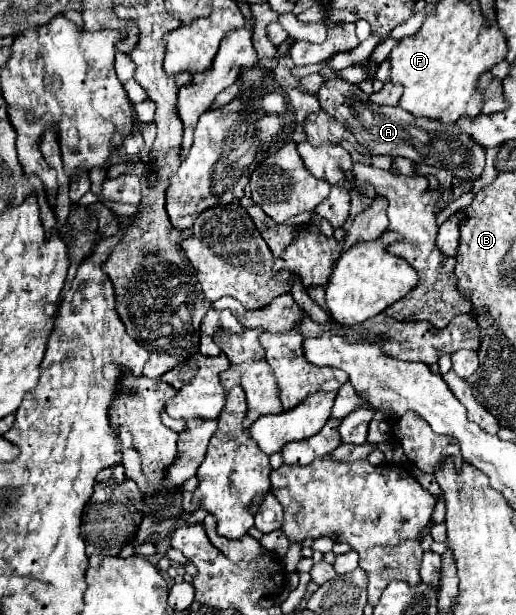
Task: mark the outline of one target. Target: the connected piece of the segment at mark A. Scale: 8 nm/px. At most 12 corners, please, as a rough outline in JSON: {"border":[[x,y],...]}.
{"border":[[327,63],[317,99],[371,155],[475,179],[485,149],[457,123],[369,101]]}

